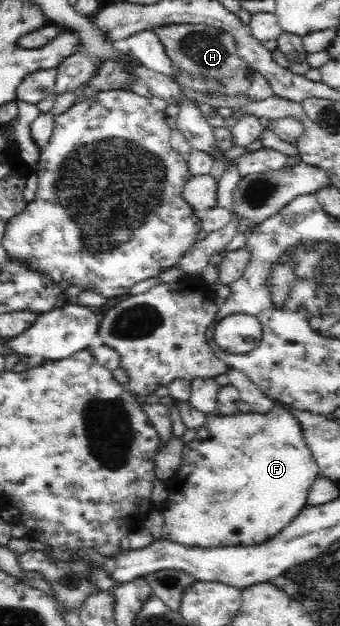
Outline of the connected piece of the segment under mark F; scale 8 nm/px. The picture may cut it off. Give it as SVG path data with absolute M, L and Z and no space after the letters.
M279 404L273 405L273 408L267 414L257 414L255 412L238 412L231 416L217 414L212 419L207 419L197 428L196 438L186 444L181 470L172 478L171 482L166 483L168 496L159 509L164 520L161 539L187 547L199 547L200 549L263 544L271 538L275 538L275 535L279 534L283 527L287 526L306 507L309 487L320 476L318 464L313 460L305 441L303 441L299 423Z

